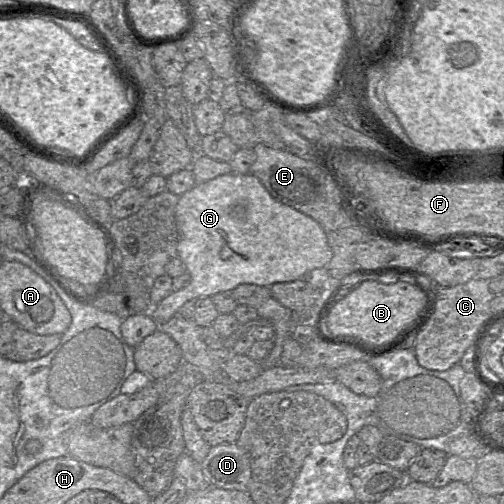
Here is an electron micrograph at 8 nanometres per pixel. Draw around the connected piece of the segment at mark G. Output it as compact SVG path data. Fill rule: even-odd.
M230 173L220 175L204 183L196 183L192 189L179 196L176 206L176 221L178 228L177 257L181 259L186 267L186 272L190 274L191 283L181 290L174 290L158 305L154 305L151 308L149 314L158 324L162 324L174 317L178 309L189 300L197 300L200 297L213 297L221 292L232 292L235 288L242 284L253 284L270 288L276 283L291 282L302 279L303 275L307 271L326 267L333 257L333 251L328 242L327 232L322 228L322 226L310 216L277 201L271 196L261 181L250 173Z

